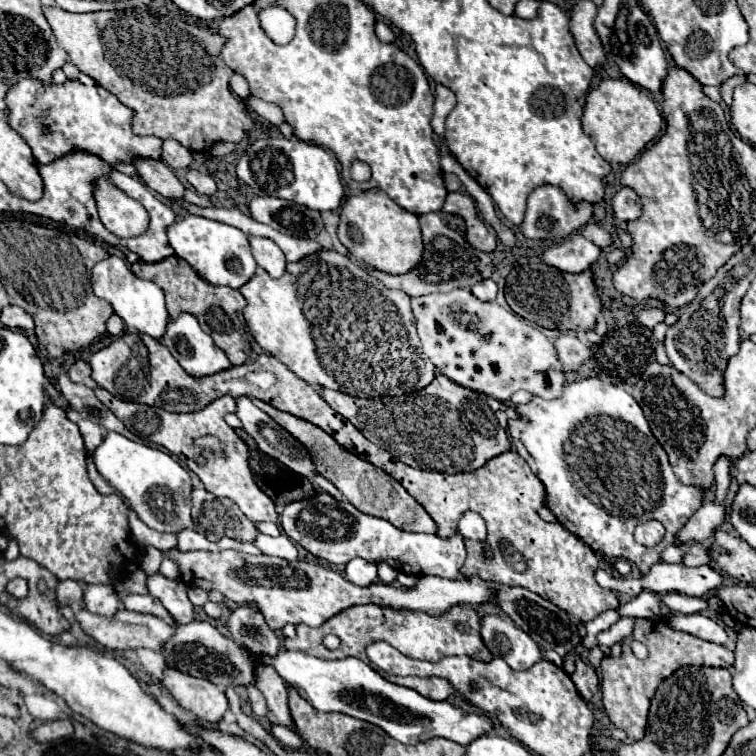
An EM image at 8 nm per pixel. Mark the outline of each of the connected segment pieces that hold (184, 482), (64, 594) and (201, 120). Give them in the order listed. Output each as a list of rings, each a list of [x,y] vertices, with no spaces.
[[[109,432],[93,452],[93,460],[99,474],[129,500],[131,508],[149,528],[167,534],[177,534],[185,528],[193,528],[191,504],[189,504],[191,479],[193,488],[204,488],[203,483],[193,472],[189,478],[189,472],[179,462],[175,462],[179,461],[177,456],[165,448],[157,450],[147,444],[139,443],[143,443],[140,438],[129,440],[117,432]]]
[[[63,580],[55,588],[55,596],[59,606],[73,606],[83,600],[83,586],[75,580]]]
[[[53,6],[45,10],[45,18],[57,38],[59,48],[69,54],[69,60],[83,74],[113,92],[119,102],[123,102],[135,112],[131,120],[131,130],[137,136],[171,136],[191,152],[207,152],[215,142],[239,144],[245,134],[255,127],[254,121],[247,118],[245,110],[241,108],[239,98],[233,96],[233,92],[229,90],[229,78],[233,76],[233,70],[221,60],[221,48],[225,44],[225,40],[221,40],[221,34],[211,32],[209,28],[191,26],[179,18],[153,14],[147,6],[137,6],[119,12],[89,14],[71,14]]]

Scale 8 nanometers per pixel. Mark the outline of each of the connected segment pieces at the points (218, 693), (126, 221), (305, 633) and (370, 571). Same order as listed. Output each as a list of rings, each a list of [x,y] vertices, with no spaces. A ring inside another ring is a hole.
[[[167,666],[161,684],[185,710],[193,712],[203,722],[217,724],[227,712],[225,690],[205,678],[193,678]]]
[[[109,176],[95,180],[93,198],[97,202],[99,218],[111,234],[119,238],[133,238],[141,236],[149,228],[147,210],[135,198],[121,192]]]
[[[375,604],[367,606],[353,606],[345,612],[335,614],[319,628],[309,628],[307,624],[297,624],[297,636],[285,638],[287,650],[301,650],[317,658],[339,660],[339,658],[361,658],[367,664],[372,664],[367,658],[366,648],[371,642],[389,642],[401,654],[417,660],[439,662],[445,656],[471,656],[481,662],[491,660],[491,652],[485,648],[481,634],[479,634],[479,614],[473,608],[451,608],[445,616],[425,616],[425,612],[389,612],[389,608],[377,608]],[[327,634],[339,636],[341,644],[337,650],[327,650],[323,646],[323,638]]]
[[[353,558],[345,566],[345,578],[355,586],[369,586],[377,580],[377,566],[369,564],[367,560]]]

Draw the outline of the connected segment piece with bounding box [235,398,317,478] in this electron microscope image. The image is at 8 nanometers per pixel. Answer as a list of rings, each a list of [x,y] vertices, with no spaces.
[[[237,398],[235,414],[241,420],[241,428],[257,442],[259,450],[267,456],[279,460],[293,472],[311,478],[315,472],[307,450],[299,440],[293,440],[277,422],[269,420],[249,398]]]

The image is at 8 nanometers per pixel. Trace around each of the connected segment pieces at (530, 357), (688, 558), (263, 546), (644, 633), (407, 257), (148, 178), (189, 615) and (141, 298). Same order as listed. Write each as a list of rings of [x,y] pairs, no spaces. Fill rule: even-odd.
[[[455,288],[453,292],[447,292],[447,294],[427,294],[427,296],[413,298],[413,314],[415,314],[415,320],[417,320],[417,334],[419,334],[423,352],[425,352],[427,358],[435,364],[435,368],[437,368],[443,376],[447,376],[449,380],[453,380],[453,382],[457,382],[457,384],[461,384],[461,386],[465,386],[465,388],[471,388],[471,390],[475,390],[475,392],[483,392],[483,394],[487,394],[489,398],[495,398],[495,400],[501,400],[501,402],[507,402],[507,400],[511,398],[511,394],[517,392],[517,390],[527,390],[527,392],[531,392],[533,396],[539,396],[539,398],[545,398],[545,400],[557,398],[557,396],[561,394],[561,388],[563,388],[563,384],[565,384],[565,374],[561,372],[561,364],[557,364],[557,354],[553,352],[553,342],[551,342],[547,336],[543,336],[543,332],[541,332],[539,326],[535,326],[533,322],[517,316],[517,314],[509,308],[508,304],[507,308],[501,306],[501,304],[497,304],[497,297],[493,302],[481,302],[481,300],[477,300],[477,298],[471,294],[469,288]]]
[[[691,544],[687,550],[685,550],[685,556],[681,560],[685,566],[703,566],[703,564],[709,564],[709,554],[707,554],[707,548],[701,546],[701,544]]]
[[[257,534],[253,544],[267,556],[277,556],[277,558],[283,558],[283,560],[289,560],[289,562],[293,562],[297,558],[297,548],[285,534],[277,536],[277,538]]]
[[[637,618],[633,634],[623,638],[621,642],[623,654],[619,658],[603,658],[601,662],[601,672],[603,672],[603,706],[609,716],[609,720],[627,732],[631,740],[641,740],[645,734],[645,724],[647,724],[647,712],[649,712],[649,702],[657,690],[657,686],[665,680],[665,676],[671,676],[677,668],[683,664],[689,666],[711,666],[711,668],[733,668],[733,650],[719,646],[719,644],[709,644],[705,640],[697,640],[695,636],[689,636],[685,632],[673,632],[663,620],[647,620],[647,618]],[[639,640],[647,646],[649,658],[647,660],[637,660],[631,652],[631,642]]]
[[[367,190],[345,200],[341,206],[337,238],[351,256],[365,262],[371,270],[395,276],[413,270],[423,256],[423,240],[417,216],[397,208],[397,204],[393,204],[393,200],[389,200],[389,196],[381,190]]]
[[[141,160],[141,164],[135,166],[139,170],[139,176],[151,190],[171,202],[183,200],[185,186],[177,180],[175,172],[163,160]]]
[[[153,574],[147,576],[145,586],[153,598],[161,600],[161,604],[179,624],[189,624],[195,618],[195,606],[189,602],[187,586],[183,582],[173,582],[159,574]]]
[[[109,256],[107,260],[101,260],[93,268],[91,284],[95,296],[107,300],[113,306],[115,314],[125,322],[125,326],[137,330],[139,334],[147,334],[155,340],[161,340],[165,336],[169,314],[165,308],[165,298],[161,288],[149,280],[135,278],[133,272],[129,272],[129,264],[121,256]]]

